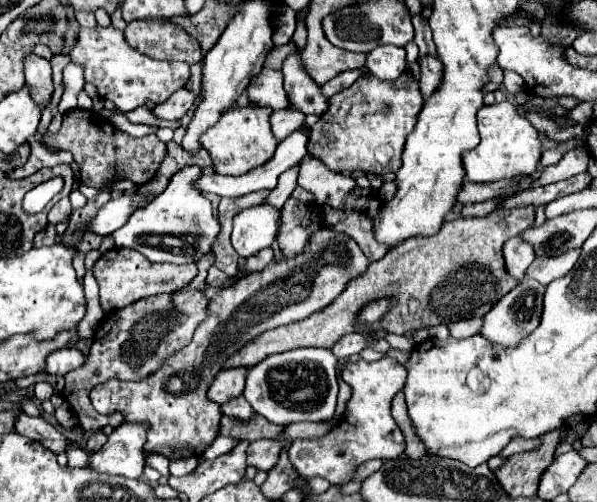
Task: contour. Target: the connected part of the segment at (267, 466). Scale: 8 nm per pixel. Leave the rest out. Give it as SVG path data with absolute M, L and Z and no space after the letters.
M260 439L252 441L246 449L246 463L256 467L258 471L270 471L280 457L282 445L272 439Z

